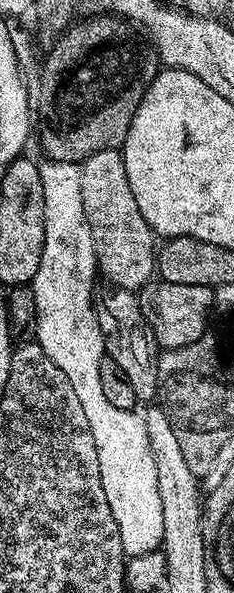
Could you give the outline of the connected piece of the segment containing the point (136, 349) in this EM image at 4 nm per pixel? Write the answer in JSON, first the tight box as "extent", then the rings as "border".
{"extent":[95,288,159,403],"border":[[[109,288],[106,291],[102,298],[100,295],[95,309],[99,328],[105,337],[105,349],[108,357],[113,358],[115,364],[119,364],[119,368],[123,368],[127,380],[131,380],[131,388],[135,388],[138,403],[152,403],[159,394],[157,380],[159,347],[151,332],[151,324],[147,324],[147,320],[143,316],[143,308],[134,291],[116,288]]]}

